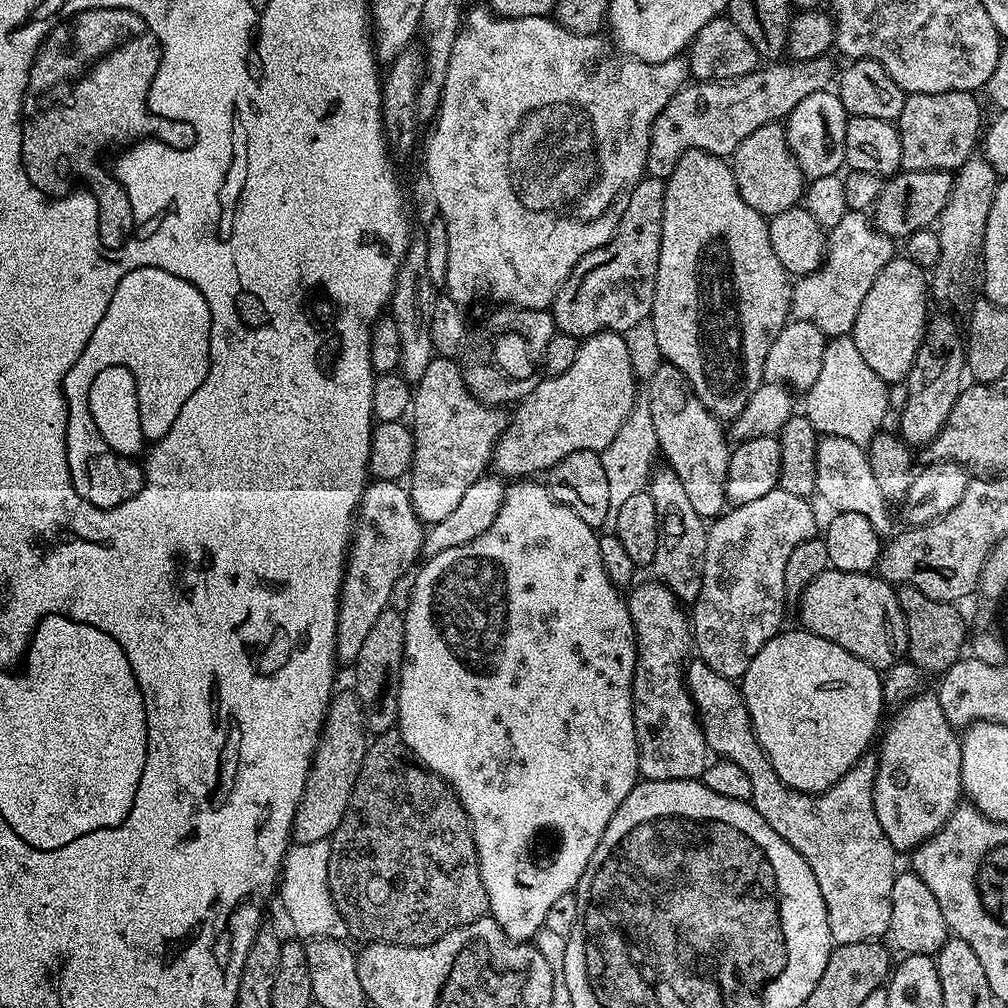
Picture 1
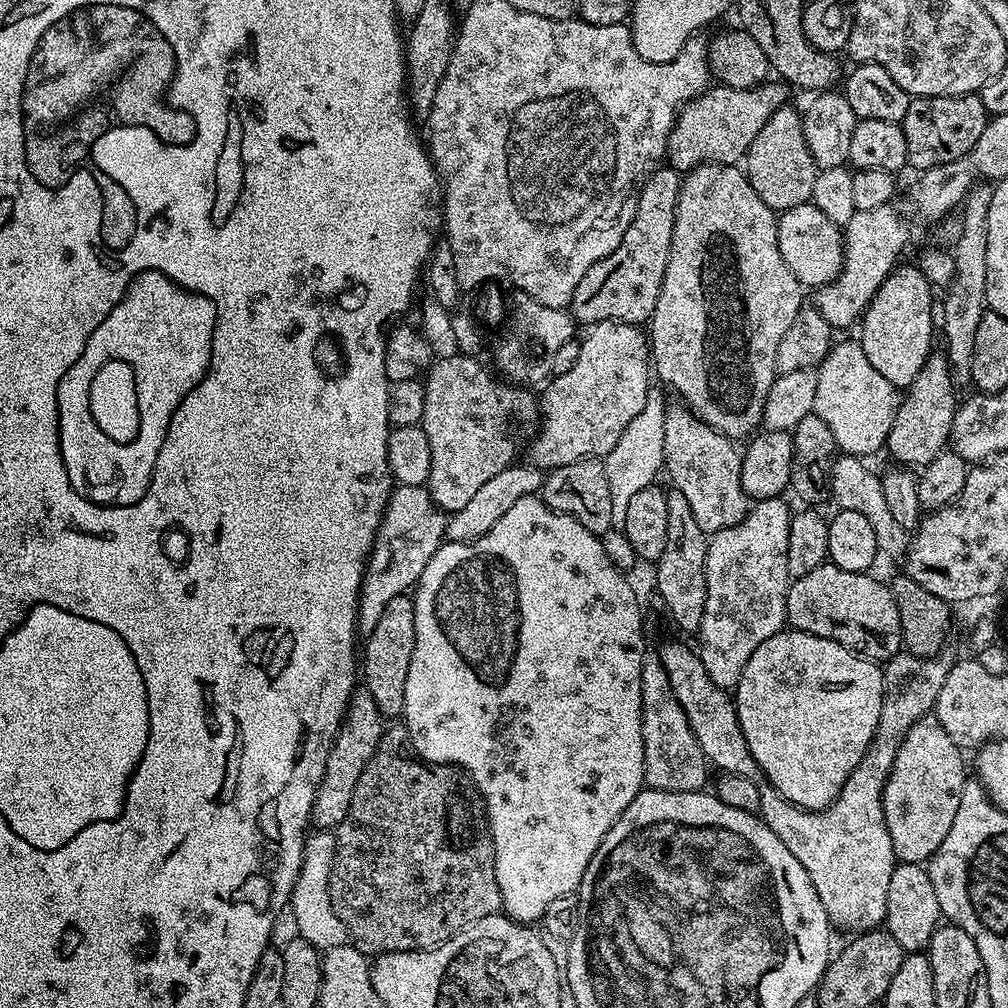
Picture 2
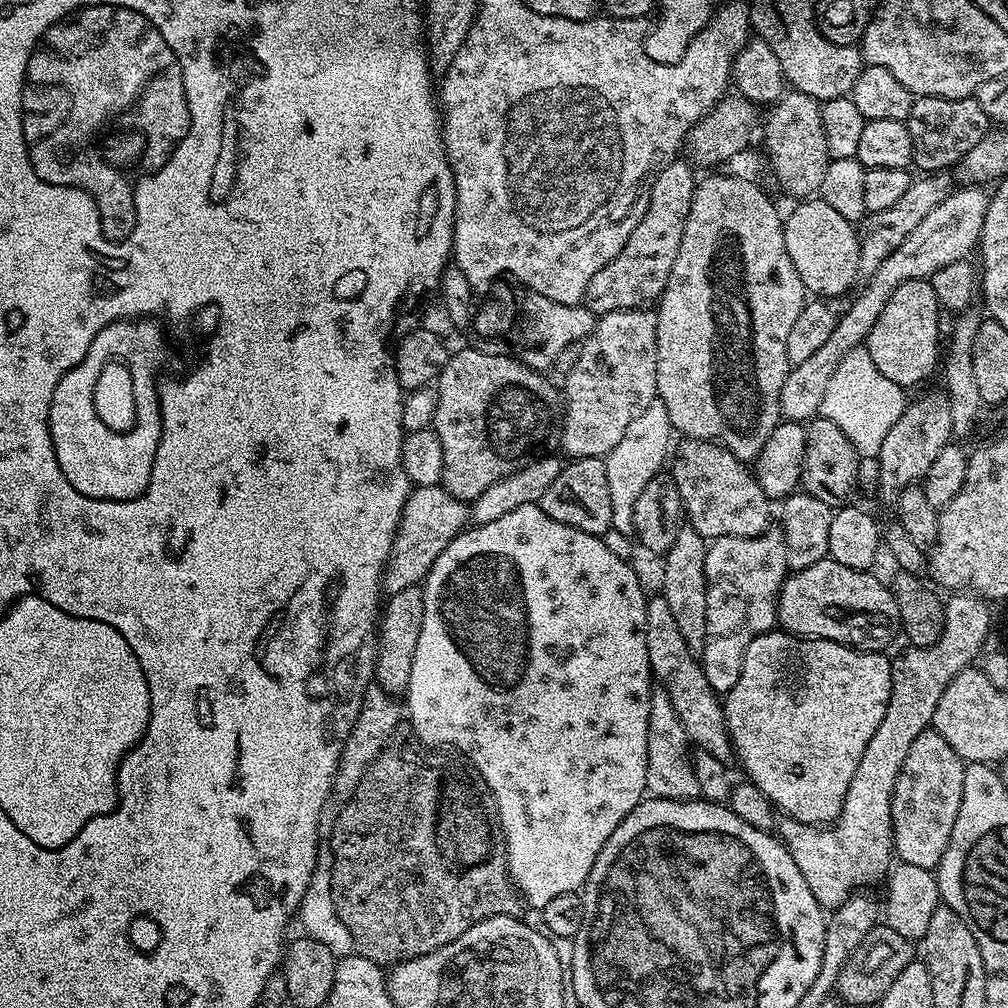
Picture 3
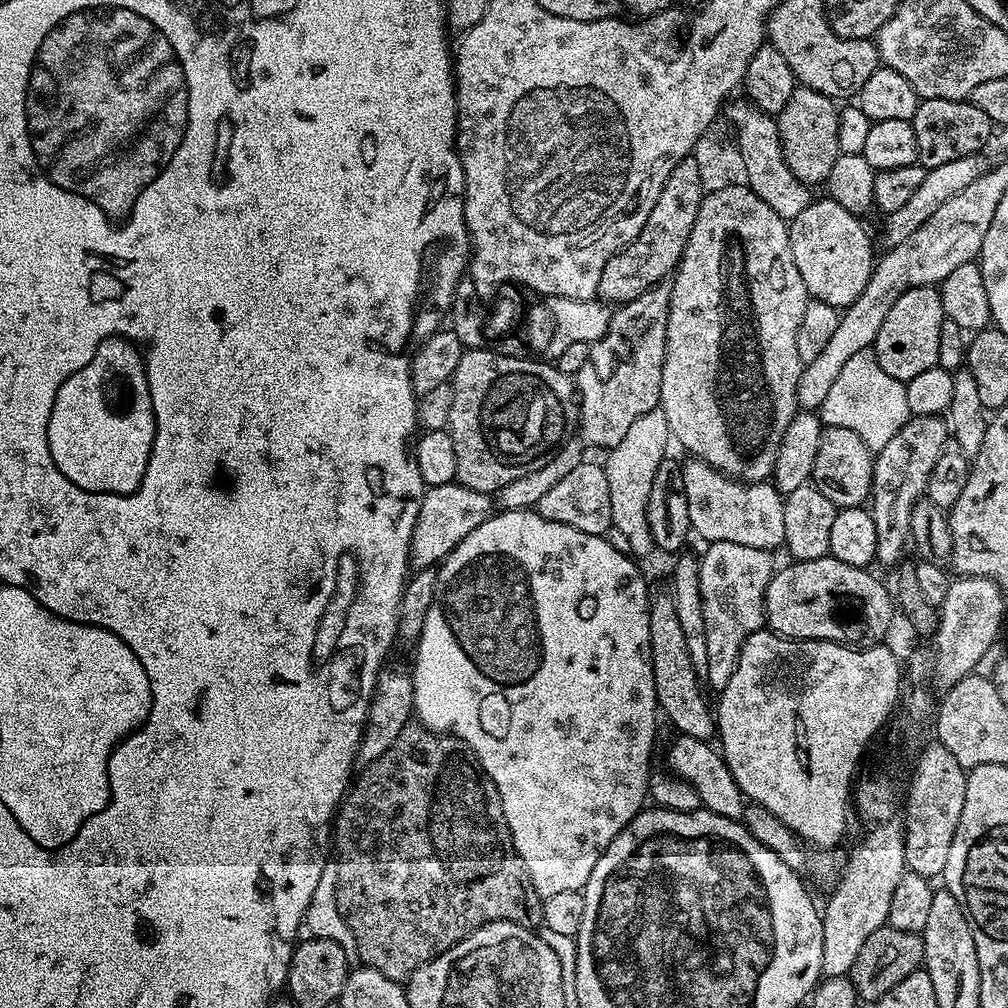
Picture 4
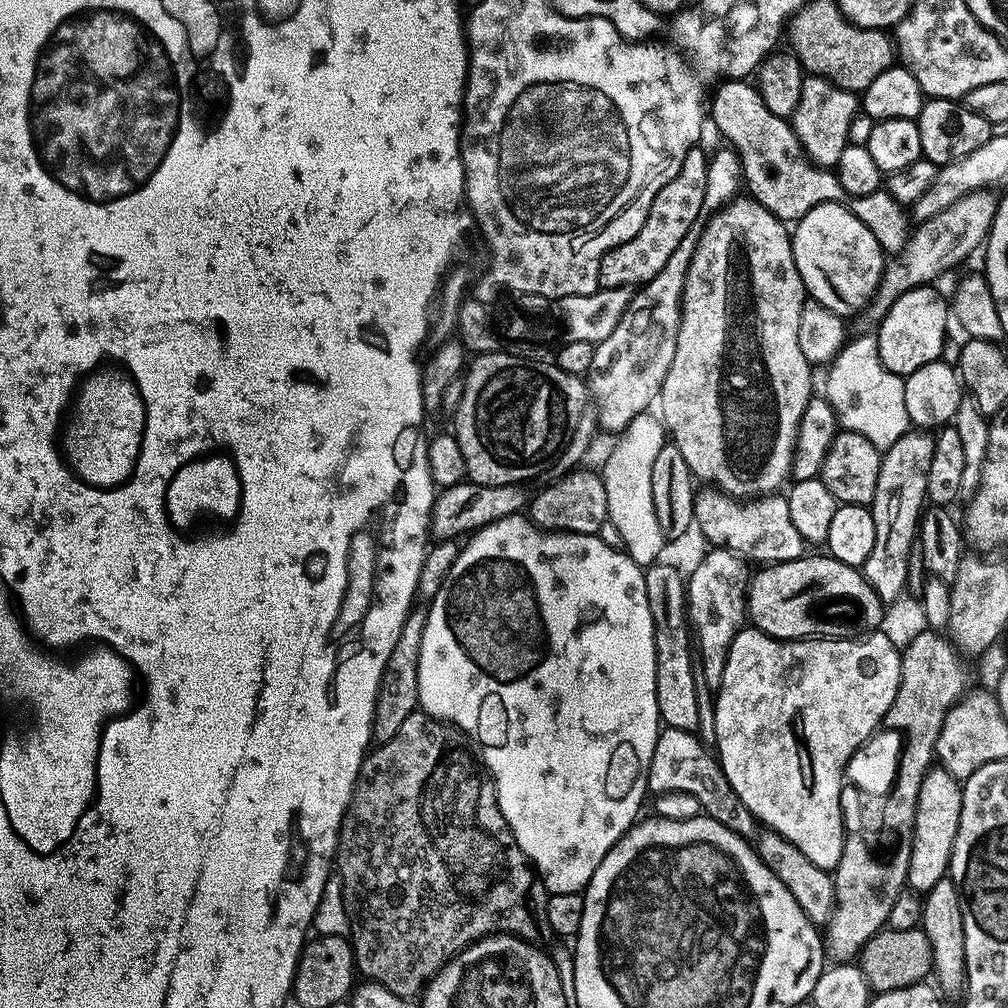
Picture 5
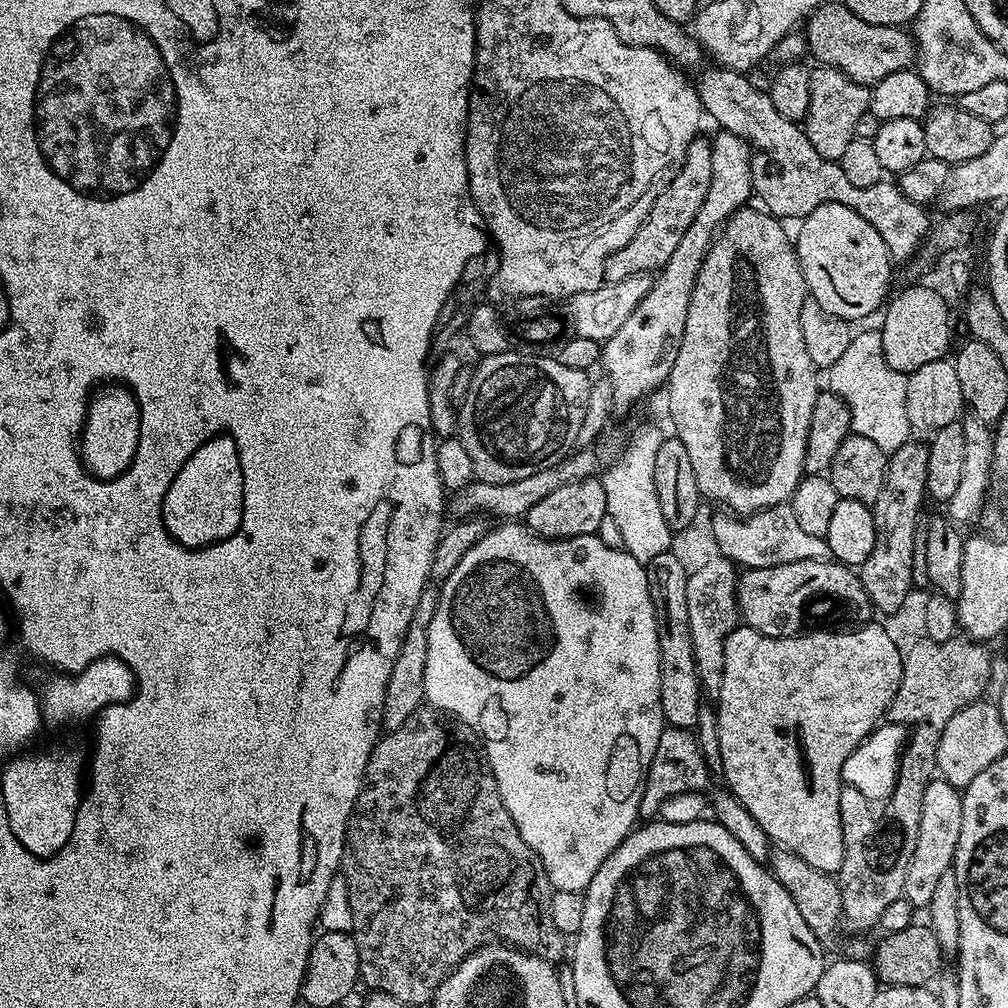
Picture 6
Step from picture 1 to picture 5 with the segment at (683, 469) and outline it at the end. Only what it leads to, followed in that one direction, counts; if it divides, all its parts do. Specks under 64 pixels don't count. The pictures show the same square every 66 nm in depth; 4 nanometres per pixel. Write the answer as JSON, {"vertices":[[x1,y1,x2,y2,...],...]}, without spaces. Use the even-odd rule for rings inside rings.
{"vertices":[[712,486,697,491,694,502,695,527,709,540,709,545,726,548,745,561,764,560,765,565,780,564,783,560,798,560,805,555,806,545,790,522,790,506,784,494,765,494,741,502,737,497]]}

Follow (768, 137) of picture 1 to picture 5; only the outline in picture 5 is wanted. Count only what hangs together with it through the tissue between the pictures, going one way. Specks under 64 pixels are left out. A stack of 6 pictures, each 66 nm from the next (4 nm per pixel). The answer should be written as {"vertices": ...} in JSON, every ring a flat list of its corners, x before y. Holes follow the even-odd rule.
{"vertices":[[805,75,802,94,790,117,790,123,798,142,804,148,805,156,817,167,832,170,835,169,838,158,842,158,842,150,849,146,850,126,857,114,857,93,842,90,821,76]]}

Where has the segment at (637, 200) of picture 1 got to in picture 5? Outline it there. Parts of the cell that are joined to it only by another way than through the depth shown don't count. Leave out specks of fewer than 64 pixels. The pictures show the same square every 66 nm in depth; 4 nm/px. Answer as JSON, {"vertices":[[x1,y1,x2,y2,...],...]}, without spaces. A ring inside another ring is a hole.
{"vertices":[[699,146,686,154,686,162,682,162,682,170,658,190,654,202,650,202,650,210,646,214,646,222,630,242,622,242,622,246,612,248,604,255,600,263,600,287,639,289,649,284,655,276,666,266,670,254,678,250,682,238,694,226,696,220,701,219,702,198,706,198,706,170,709,157]]}

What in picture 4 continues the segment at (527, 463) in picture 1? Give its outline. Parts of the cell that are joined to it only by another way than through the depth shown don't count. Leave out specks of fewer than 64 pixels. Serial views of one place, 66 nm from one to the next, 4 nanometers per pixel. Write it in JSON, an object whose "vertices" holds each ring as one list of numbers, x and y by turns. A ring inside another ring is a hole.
{"vertices":[[661,282,653,286,650,290,646,290,646,294,638,294,638,298,634,298,629,304,619,305,612,313,612,321,608,327,607,334,589,347,586,366,582,366,582,370,578,370,574,377,574,383,578,393,578,436,585,445,591,446,593,444,596,448,611,450,614,446,618,446,618,442,622,442,626,430,630,430,630,426,634,426,634,422,638,417,658,407,660,391,662,390,662,362,666,354,666,322,668,321,668,311,670,310,671,289,671,283]]}

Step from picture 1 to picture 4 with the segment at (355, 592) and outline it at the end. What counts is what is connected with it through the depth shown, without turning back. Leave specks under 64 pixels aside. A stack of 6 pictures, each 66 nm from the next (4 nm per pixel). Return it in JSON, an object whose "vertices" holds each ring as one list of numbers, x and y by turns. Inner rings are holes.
{"vertices":[[455,482,428,488,420,502,420,513,408,551,411,567,416,570,430,568,443,561,458,546,458,542,470,534,470,530,478,530,478,526,482,526,482,522,486,522,493,512,494,500,487,492,470,490]]}

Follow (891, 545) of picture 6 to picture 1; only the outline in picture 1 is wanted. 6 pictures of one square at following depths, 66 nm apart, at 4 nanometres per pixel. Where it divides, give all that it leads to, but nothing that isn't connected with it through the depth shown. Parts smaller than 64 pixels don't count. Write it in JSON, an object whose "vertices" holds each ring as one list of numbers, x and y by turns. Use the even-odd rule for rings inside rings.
{"vertices":[[933,315,929,319,906,381,908,393,900,412,898,435,909,446,927,446,944,428,946,418,950,418,950,410,954,410,954,402,958,402,962,391,960,379,966,376,966,340,961,325,959,328,951,315,940,315,944,316]]}

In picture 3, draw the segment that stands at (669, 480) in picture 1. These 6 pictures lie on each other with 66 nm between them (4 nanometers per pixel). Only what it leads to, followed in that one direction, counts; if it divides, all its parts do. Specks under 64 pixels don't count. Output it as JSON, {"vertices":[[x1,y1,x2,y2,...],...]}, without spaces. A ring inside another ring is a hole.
{"vertices":[[681,526,674,545,664,554,662,588,660,588,660,594,666,598,677,622,678,634,682,634,686,646,698,658,704,655,704,639,706,638,707,553,708,544,704,537,690,526]]}

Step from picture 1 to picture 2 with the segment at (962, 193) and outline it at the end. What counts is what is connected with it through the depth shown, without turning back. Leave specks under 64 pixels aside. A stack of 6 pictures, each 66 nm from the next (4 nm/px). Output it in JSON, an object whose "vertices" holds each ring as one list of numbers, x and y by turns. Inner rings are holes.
{"vertices":[[981,182,972,185,968,197,964,199,964,229,956,240,954,255,956,257,956,273,952,283,947,285,944,296,944,345,948,357,948,365,952,368,952,378,957,385,972,384,972,363,974,362,974,337,978,330,978,322,982,322,982,314,986,311,986,218,990,214,990,198,993,185]]}

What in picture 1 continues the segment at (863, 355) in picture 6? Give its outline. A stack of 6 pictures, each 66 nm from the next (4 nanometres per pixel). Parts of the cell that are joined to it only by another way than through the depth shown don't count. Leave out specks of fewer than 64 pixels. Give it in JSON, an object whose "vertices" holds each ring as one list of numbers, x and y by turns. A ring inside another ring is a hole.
{"vertices":[[851,335,833,336,825,343,822,354,822,370,815,380,814,386,810,386,804,393,803,415,807,416,817,433,825,436,837,436,848,438,850,442,866,446,874,439,876,433,885,427,884,419,888,416,888,392,889,385,884,383,874,370,862,358,858,346,854,346]]}

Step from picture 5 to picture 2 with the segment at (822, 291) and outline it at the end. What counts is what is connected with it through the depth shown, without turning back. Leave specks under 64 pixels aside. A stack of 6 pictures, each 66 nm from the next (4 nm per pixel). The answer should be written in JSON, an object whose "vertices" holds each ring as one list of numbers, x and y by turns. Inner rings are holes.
{"vertices":[[809,202,779,213,776,225,778,250,782,250,782,259,805,289,821,288,840,273,844,265,844,234,841,225,826,218,826,214,822,214,816,204]]}

